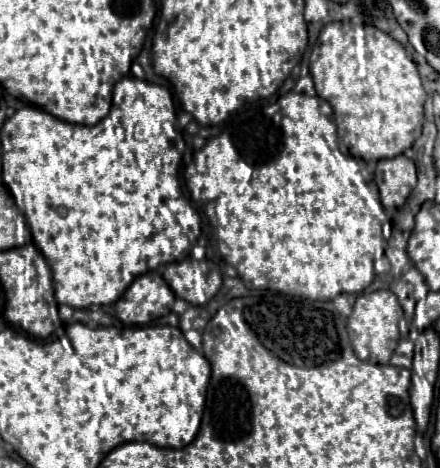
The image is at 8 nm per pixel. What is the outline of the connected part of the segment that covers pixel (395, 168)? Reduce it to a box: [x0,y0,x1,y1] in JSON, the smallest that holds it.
[374,154,416,208]

